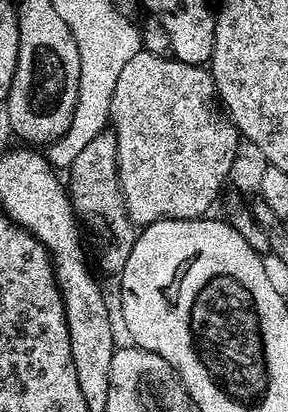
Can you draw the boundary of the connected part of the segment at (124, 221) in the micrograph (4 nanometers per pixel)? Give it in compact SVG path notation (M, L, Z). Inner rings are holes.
M114 131L97 133L73 160L69 169L71 181L68 179L65 184L76 217L86 231L88 228L95 235L95 240L99 243L100 266L112 274L122 272L125 262L129 262L129 254L137 235L136 225L127 216L127 200L123 197L116 158L117 138Z

